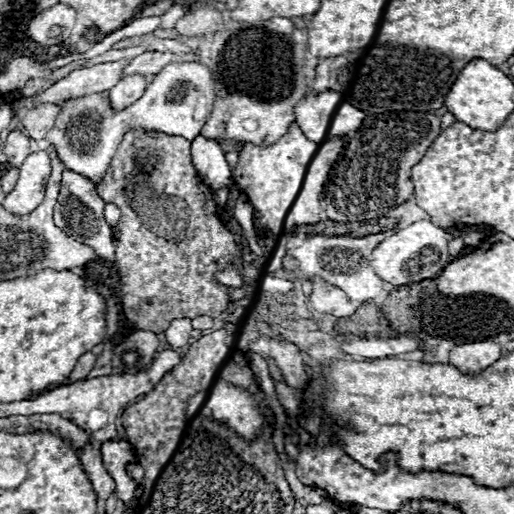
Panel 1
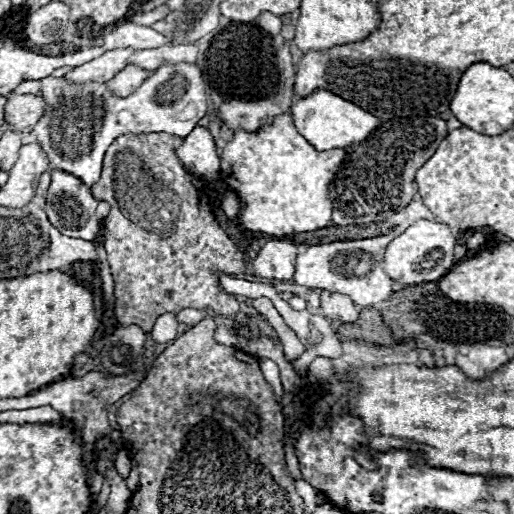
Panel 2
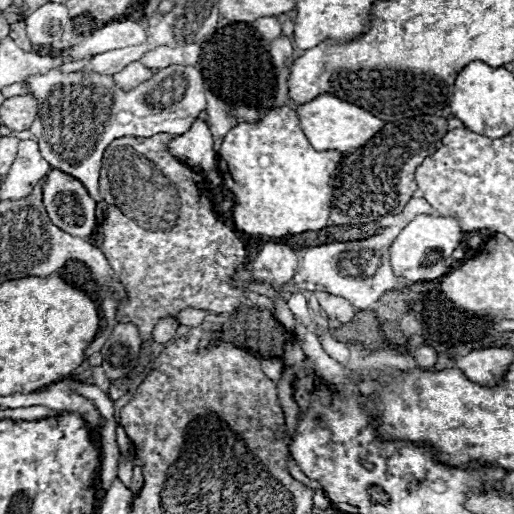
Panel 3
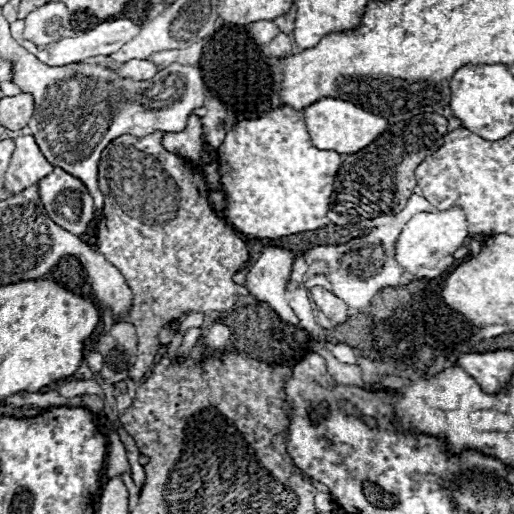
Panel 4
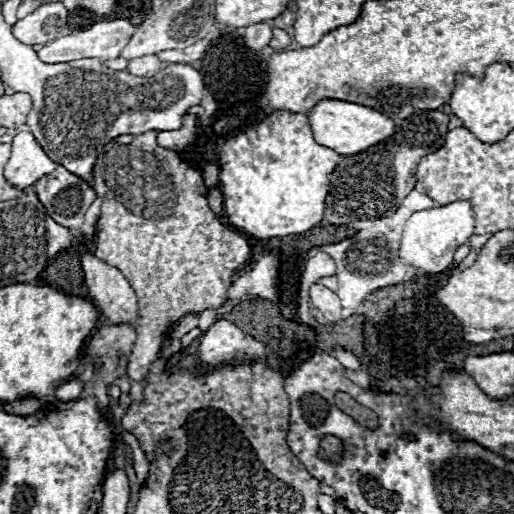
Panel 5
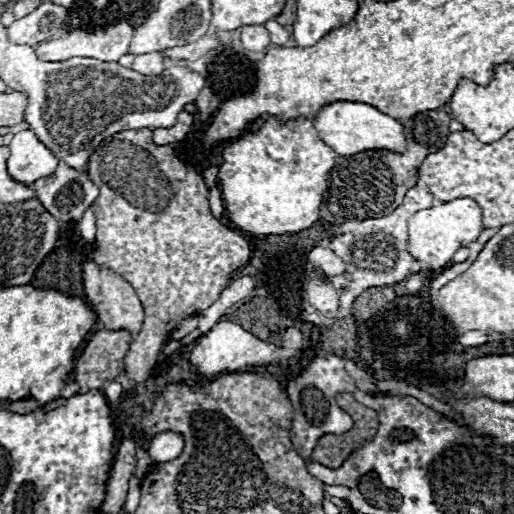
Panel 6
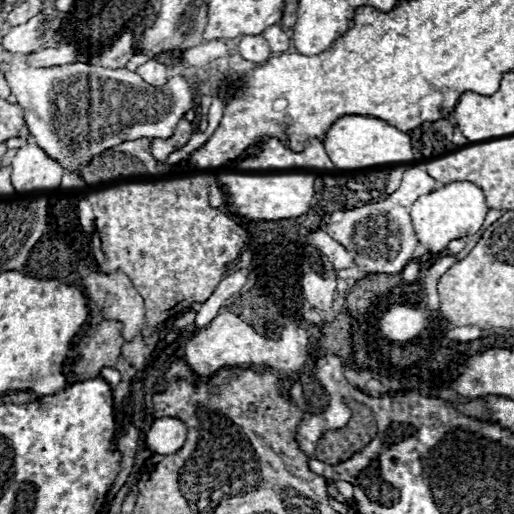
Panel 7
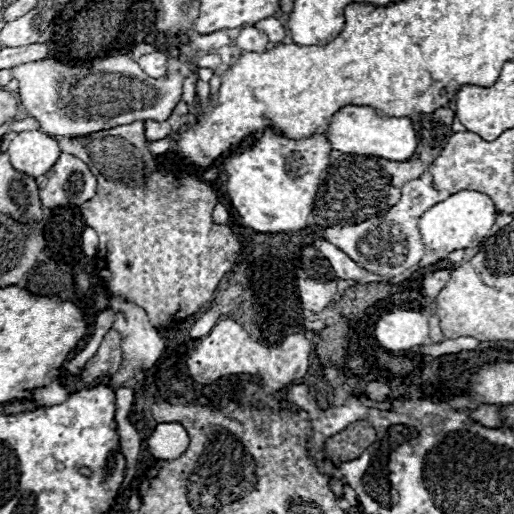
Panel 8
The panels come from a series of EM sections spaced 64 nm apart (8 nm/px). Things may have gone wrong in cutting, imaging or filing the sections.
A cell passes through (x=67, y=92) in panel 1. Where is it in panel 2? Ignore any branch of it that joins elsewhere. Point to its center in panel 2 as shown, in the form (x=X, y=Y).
(x=103, y=68)

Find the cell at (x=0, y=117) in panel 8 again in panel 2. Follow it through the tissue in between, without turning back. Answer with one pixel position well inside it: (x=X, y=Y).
(x=23, y=111)

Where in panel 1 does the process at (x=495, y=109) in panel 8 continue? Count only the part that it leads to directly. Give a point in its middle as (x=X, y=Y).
(x=482, y=97)

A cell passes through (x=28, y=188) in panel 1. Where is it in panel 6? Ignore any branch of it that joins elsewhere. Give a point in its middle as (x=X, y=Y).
(x=30, y=160)

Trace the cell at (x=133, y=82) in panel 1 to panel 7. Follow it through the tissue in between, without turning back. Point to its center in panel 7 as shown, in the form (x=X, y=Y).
(x=155, y=74)

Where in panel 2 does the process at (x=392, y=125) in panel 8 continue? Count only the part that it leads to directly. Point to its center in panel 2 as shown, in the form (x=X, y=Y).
(x=327, y=122)

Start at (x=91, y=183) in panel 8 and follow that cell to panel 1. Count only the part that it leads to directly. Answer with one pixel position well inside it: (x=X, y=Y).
(x=79, y=213)

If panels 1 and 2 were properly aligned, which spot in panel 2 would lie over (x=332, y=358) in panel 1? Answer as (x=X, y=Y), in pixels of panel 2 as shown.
(x=340, y=362)

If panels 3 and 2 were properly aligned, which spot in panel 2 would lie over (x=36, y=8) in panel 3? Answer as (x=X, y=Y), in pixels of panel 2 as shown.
(x=36, y=8)

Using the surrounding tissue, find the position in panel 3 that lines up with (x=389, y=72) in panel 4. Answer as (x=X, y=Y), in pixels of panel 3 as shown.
(x=389, y=72)

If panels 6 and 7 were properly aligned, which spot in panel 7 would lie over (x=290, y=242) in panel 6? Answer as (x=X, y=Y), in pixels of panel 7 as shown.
(x=288, y=229)

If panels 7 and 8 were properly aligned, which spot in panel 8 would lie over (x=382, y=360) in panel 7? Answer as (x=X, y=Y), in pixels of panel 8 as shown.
(x=383, y=365)

